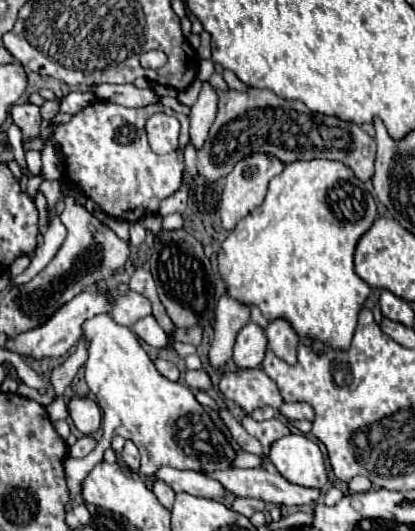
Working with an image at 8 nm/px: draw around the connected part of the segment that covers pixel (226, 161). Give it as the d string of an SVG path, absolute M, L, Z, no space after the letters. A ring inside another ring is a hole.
M250 87L248 91L232 91L232 89L222 91L222 89L216 89L216 95L218 95L218 115L216 115L214 125L210 127L210 135L208 135L204 147L198 153L198 163L196 163L198 173L204 175L208 181L218 181L218 179L226 177L232 171L234 163L240 161L240 157L246 157L248 153L254 153L254 151L272 153L282 163L292 163L292 161L298 161L298 159L306 161L306 159L312 159L312 157L344 161L344 165L352 167L352 171L356 173L356 177L360 181L370 181L372 179L376 141L368 133L364 133L360 125L350 123L350 121L340 121L338 117L314 113L304 103L282 99L276 93L272 93L270 89L254 89L254 87ZM364 145L370 147L368 157L364 157L364 153L362 153Z

